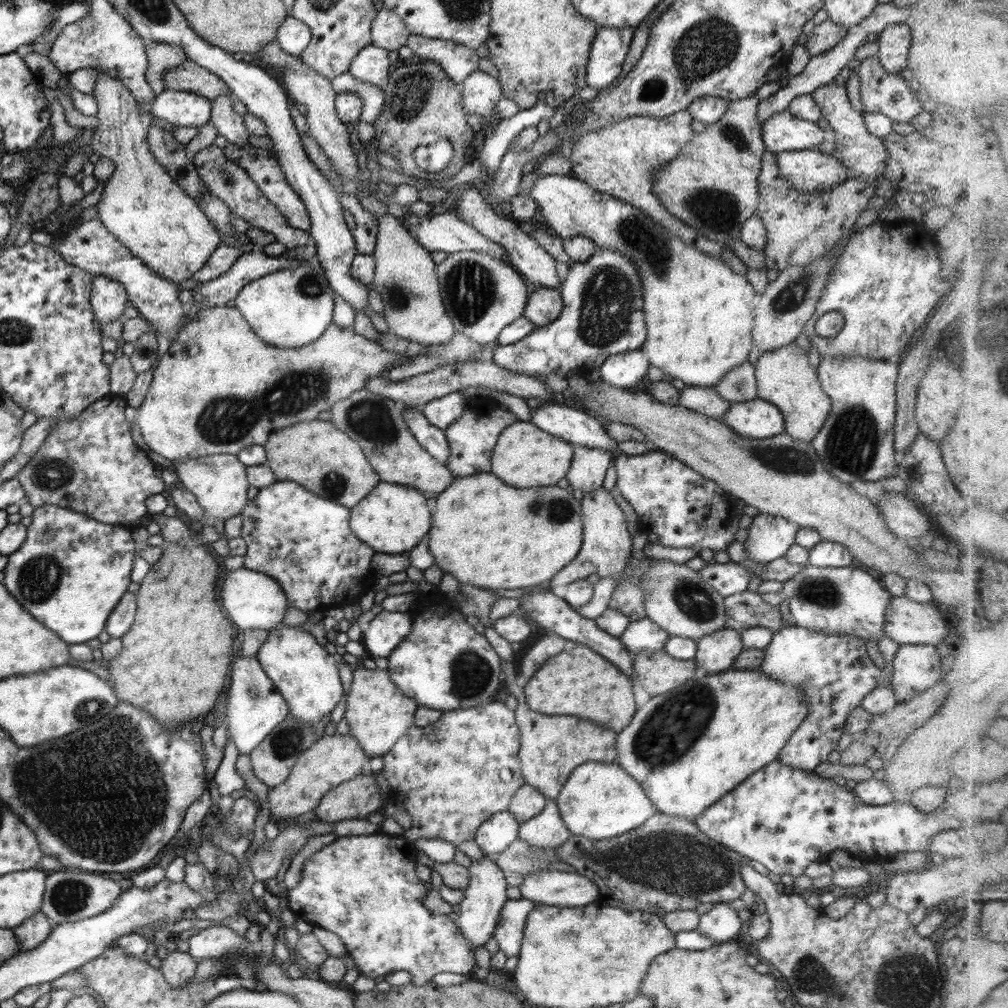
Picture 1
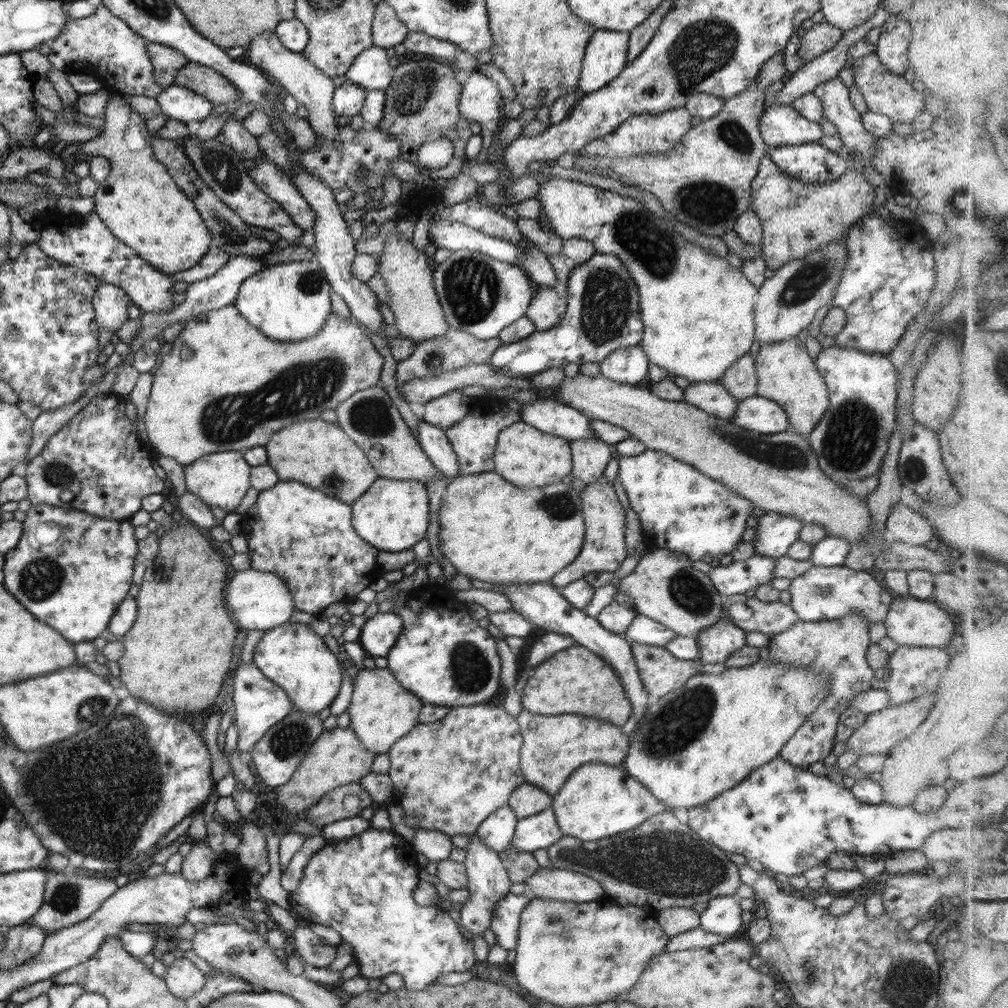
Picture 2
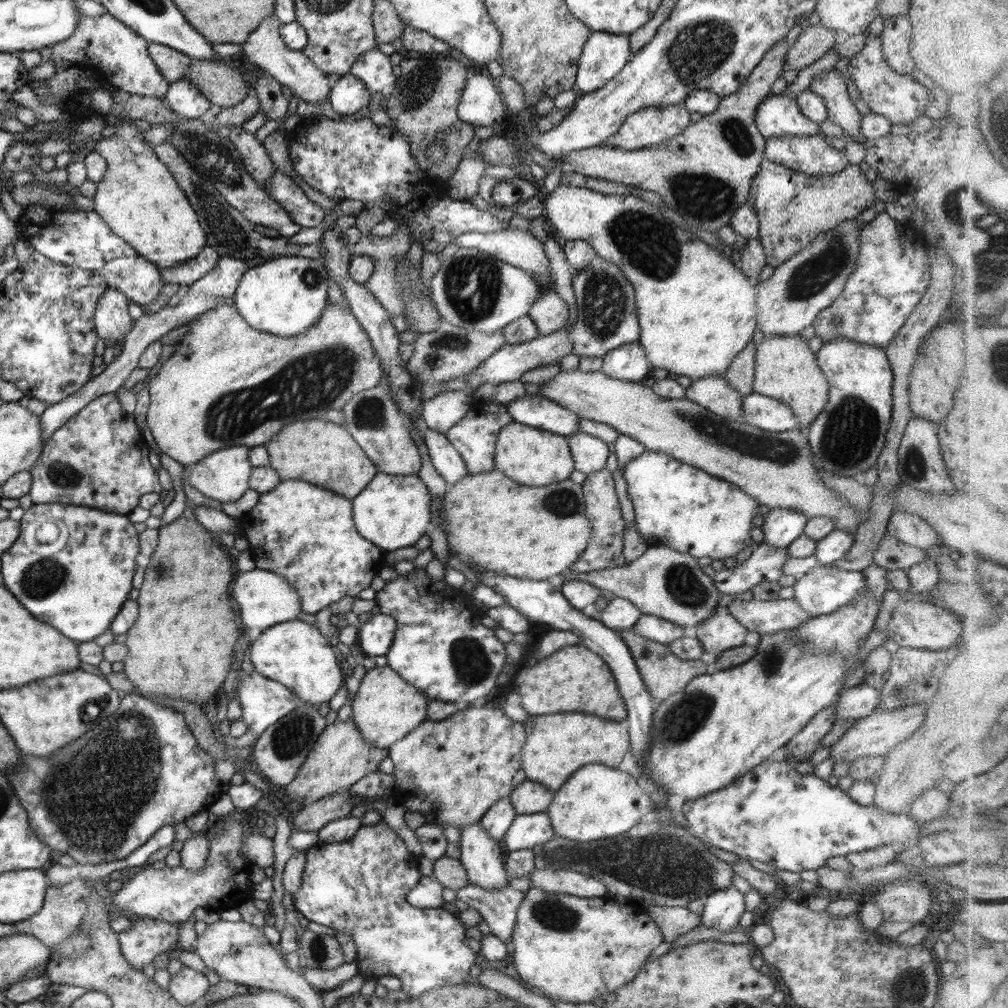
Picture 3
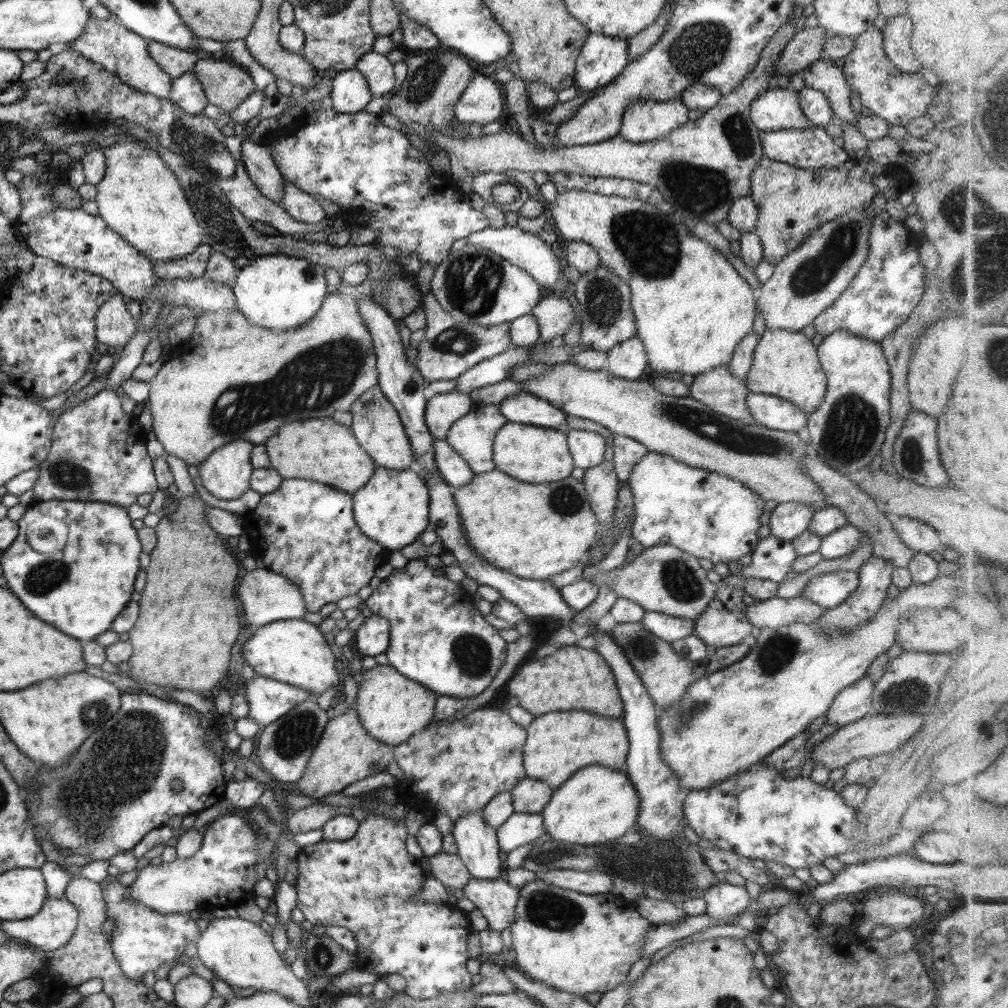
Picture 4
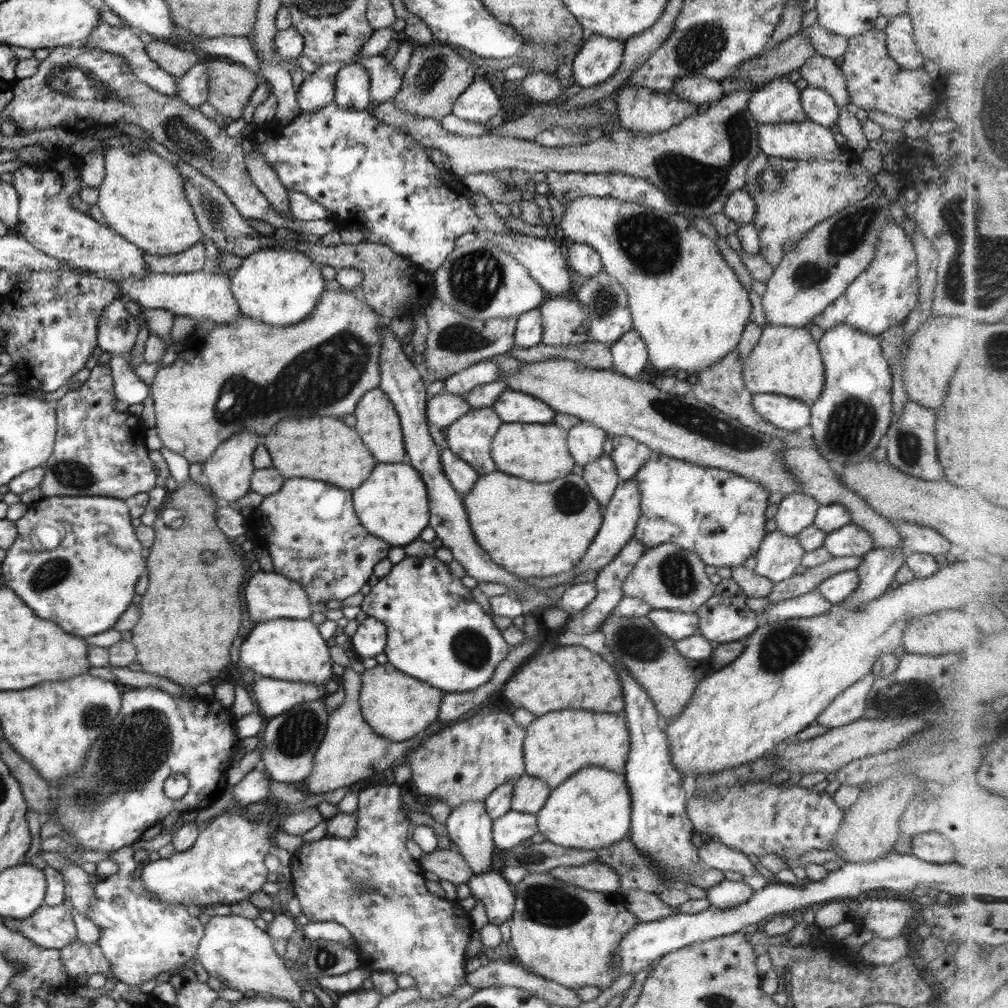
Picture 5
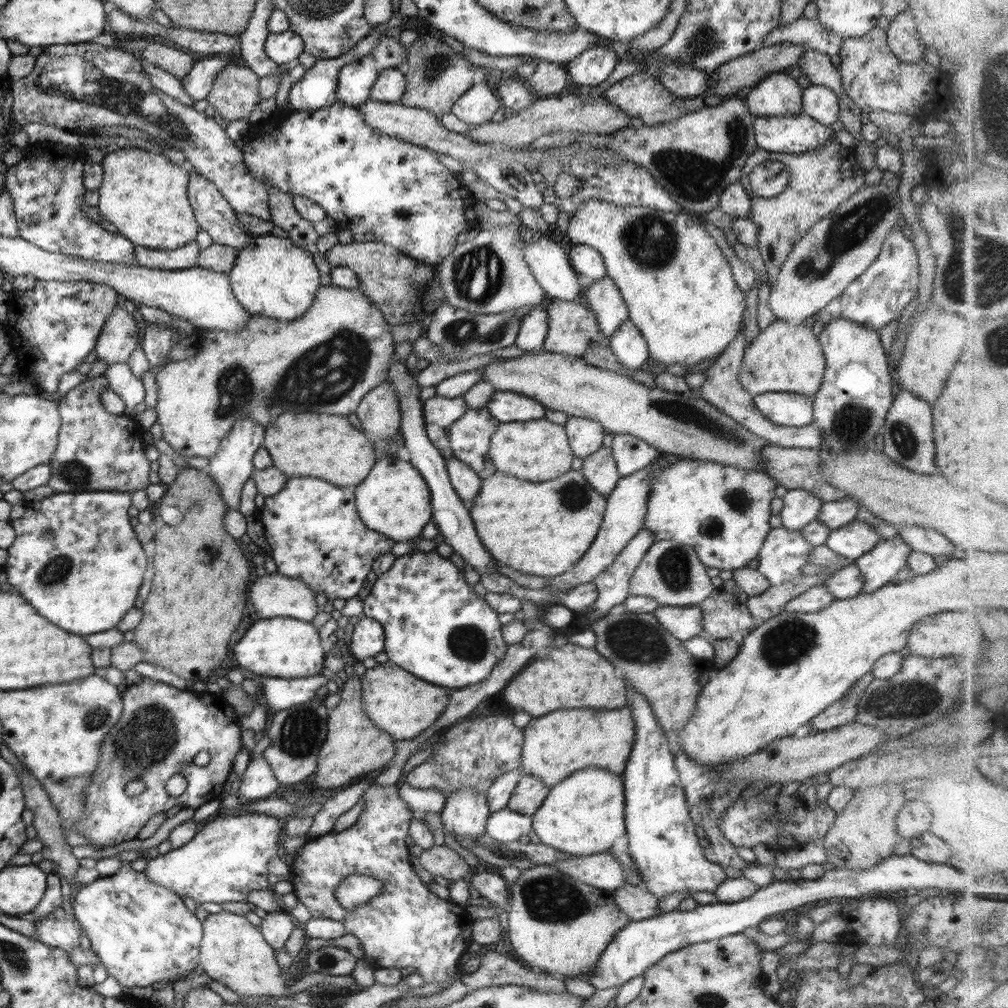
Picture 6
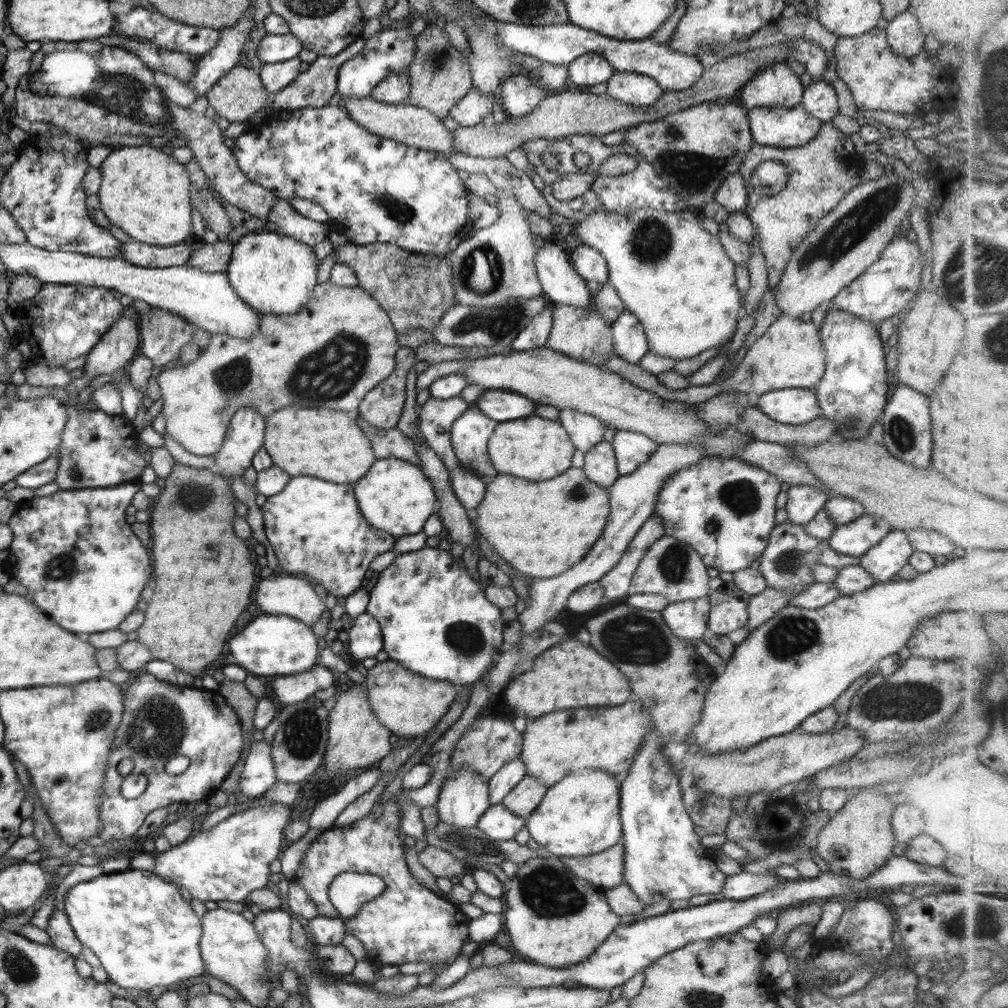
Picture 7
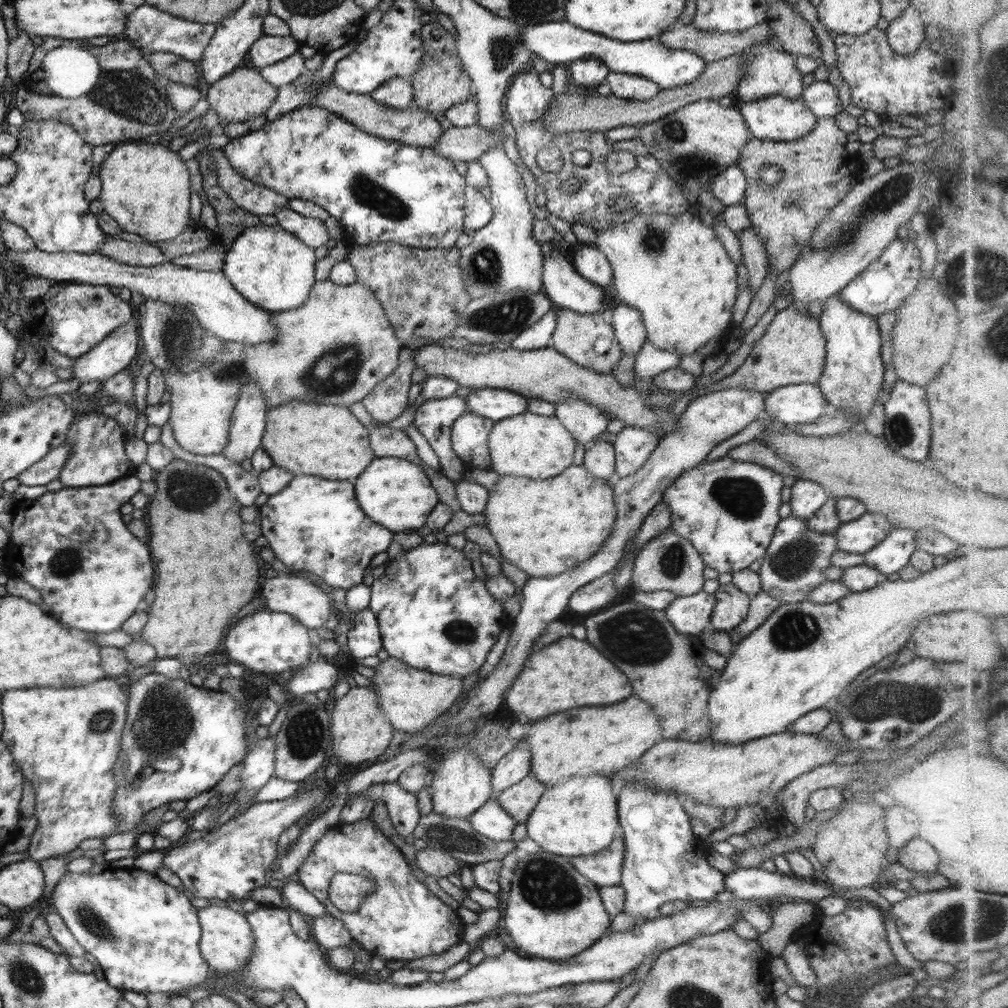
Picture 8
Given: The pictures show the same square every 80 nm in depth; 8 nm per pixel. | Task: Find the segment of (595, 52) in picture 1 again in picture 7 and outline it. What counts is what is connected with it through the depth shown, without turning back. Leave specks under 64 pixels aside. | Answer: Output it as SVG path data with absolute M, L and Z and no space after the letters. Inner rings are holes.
M589 53L568 66L570 85L594 86L606 82L614 73L613 66L598 53Z

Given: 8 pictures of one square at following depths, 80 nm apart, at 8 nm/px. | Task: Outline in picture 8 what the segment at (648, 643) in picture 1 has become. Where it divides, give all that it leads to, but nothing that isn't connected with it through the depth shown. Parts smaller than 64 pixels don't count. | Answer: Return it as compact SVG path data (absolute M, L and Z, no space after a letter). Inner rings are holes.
M702 591L694 596L676 598L664 612L670 624L680 634L696 636L713 629L711 616L714 606L713 594Z

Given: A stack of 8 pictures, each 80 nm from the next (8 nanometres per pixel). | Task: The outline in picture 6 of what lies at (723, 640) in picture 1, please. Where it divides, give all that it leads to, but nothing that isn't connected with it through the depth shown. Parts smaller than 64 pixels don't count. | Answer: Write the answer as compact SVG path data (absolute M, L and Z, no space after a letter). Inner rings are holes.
M723 580L699 605L703 612L704 635L711 640L731 638L734 632L754 626L755 618L746 604L749 598L734 580Z

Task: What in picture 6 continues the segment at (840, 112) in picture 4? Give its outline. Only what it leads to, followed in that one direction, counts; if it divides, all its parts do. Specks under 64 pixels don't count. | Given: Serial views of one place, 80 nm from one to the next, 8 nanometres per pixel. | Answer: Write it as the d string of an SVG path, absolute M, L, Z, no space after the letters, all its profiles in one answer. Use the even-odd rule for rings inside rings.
M804 50L797 65L803 74L810 78L812 85L826 85L835 92L838 98L844 93L839 69L832 65L832 60L828 55L816 52L816 50Z

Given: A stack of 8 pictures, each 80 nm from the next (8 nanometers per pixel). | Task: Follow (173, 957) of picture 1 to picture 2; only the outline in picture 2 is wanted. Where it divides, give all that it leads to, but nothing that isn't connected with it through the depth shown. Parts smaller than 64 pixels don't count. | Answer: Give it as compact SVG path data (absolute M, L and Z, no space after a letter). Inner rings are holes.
M184 957L175 958L174 964L166 968L164 981L167 990L172 992L174 997L188 999L201 989L206 982L206 977L189 959Z

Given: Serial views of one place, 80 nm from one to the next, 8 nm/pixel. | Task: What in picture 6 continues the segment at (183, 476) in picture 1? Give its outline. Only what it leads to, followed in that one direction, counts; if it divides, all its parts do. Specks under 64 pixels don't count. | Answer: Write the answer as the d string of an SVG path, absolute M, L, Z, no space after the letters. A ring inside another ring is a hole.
M241 416L236 419L232 428L221 440L220 448L214 456L207 460L204 474L210 475L210 478L216 482L222 498L225 503L234 510L240 508L240 498L243 487L248 479L253 476L255 467L253 458L260 447L263 446L265 439L265 430L251 416Z

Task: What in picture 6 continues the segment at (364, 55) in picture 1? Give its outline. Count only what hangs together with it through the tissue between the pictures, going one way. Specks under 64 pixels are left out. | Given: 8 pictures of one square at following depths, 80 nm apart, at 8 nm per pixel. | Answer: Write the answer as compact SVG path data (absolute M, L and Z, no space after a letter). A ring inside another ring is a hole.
M386 68L373 84L370 99L383 103L400 103L406 85L404 69Z

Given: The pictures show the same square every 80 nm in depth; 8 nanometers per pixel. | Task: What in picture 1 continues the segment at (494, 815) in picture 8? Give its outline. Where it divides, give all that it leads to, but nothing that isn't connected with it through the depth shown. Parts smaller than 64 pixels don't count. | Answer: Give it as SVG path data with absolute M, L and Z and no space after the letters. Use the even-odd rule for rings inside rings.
M548 799L542 812L539 812L534 818L519 823L519 838L540 848L559 847L572 835L567 830L557 804L552 799Z

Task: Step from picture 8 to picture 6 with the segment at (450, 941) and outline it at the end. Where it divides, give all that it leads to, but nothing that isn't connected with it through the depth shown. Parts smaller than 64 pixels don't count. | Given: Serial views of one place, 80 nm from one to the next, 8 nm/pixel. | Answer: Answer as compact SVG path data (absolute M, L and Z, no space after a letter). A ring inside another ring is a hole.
M374 783L364 794L364 810L350 828L342 832L329 832L313 840L305 842L298 850L294 862L294 870L290 871L288 880L292 883L294 898L302 901L314 918L329 918L340 921L345 926L345 932L360 940L364 950L362 959L372 968L414 968L414 972L424 978L424 983L443 982L451 979L460 969L460 960L473 943L471 940L471 924L473 923L466 907L444 900L436 896L418 875L410 864L412 854L406 845L408 827L415 813L399 796L395 785L378 786ZM349 874L372 875L384 883L383 891L371 898L365 904L354 910L344 910L335 897L335 888Z

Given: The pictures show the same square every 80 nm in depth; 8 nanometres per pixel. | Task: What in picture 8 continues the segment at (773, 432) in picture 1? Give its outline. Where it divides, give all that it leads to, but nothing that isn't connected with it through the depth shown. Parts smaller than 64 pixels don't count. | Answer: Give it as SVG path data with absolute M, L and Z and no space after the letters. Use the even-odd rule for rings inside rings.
M818 384L784 385L765 396L765 413L788 426L810 424L829 410Z

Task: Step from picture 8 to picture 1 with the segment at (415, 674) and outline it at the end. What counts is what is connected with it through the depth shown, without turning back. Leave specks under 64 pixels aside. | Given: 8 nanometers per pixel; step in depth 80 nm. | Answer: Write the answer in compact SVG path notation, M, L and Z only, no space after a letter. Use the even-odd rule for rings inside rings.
M361 664L353 668L353 681L346 697L345 718L354 737L366 754L383 756L414 725L414 715L419 704L406 696L394 684L387 669L366 669Z

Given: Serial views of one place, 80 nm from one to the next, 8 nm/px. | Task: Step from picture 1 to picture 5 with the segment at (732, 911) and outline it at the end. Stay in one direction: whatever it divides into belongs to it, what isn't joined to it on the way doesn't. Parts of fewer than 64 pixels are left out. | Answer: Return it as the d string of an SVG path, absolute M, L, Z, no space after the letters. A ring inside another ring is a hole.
M724 879L712 888L708 888L708 900L710 907L727 909L733 906L744 904L752 895L754 890L744 881L732 881Z

